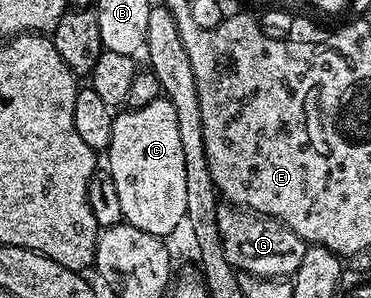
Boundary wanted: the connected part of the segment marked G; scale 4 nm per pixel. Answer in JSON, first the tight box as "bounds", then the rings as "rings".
{"bounds":[218,205,307,279],"rings":[[[233,205],[218,208],[218,232],[224,245],[224,257],[238,271],[247,271],[249,275],[263,275],[269,279],[293,276],[300,268],[307,244],[301,237],[292,233],[278,219],[266,215],[256,215],[253,211],[239,209]]]}

